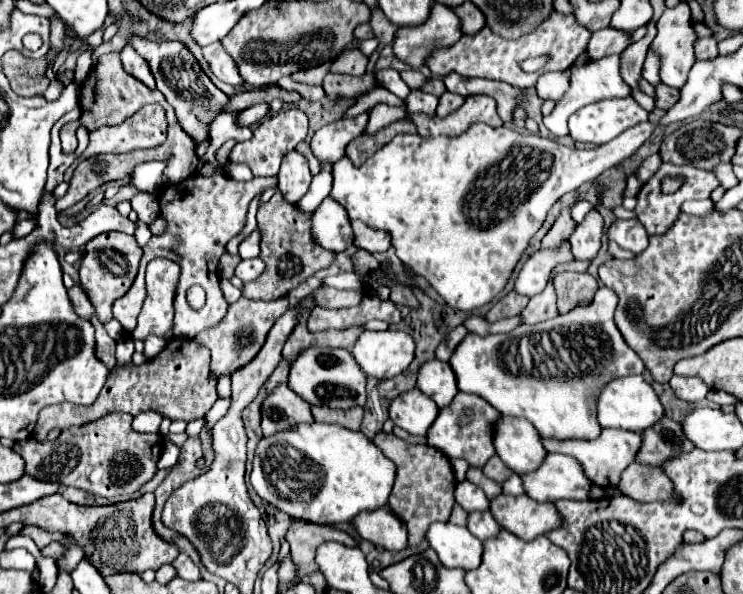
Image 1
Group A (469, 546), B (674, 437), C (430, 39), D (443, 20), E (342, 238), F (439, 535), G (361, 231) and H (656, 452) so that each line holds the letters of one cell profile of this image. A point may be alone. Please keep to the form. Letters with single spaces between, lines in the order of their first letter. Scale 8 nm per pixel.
A F
B H
C D
E
G

